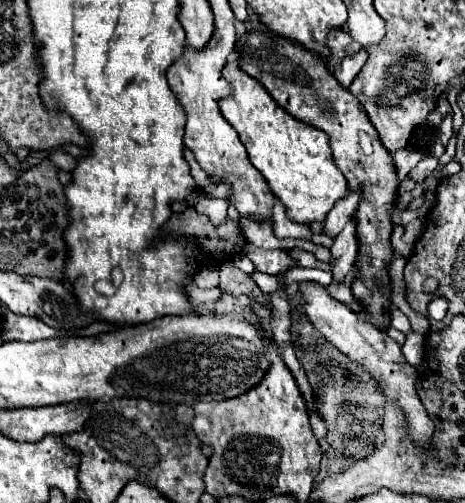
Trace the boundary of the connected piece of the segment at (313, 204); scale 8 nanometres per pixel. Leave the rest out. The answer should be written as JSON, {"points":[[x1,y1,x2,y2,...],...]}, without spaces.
{"points":[[227,63,223,77,233,85,235,93,219,103,221,113,239,133,239,139,249,153,249,161,265,177,273,195,285,205,287,217,301,225,323,221,333,203,337,203,341,195,347,195,347,181,333,163,327,135,287,115,287,111,267,95,261,83,245,75,237,63]]}

